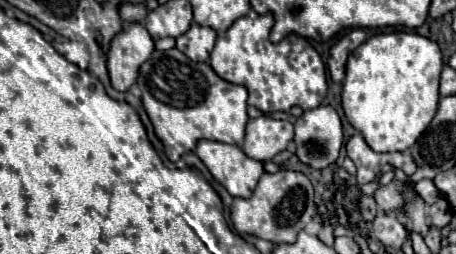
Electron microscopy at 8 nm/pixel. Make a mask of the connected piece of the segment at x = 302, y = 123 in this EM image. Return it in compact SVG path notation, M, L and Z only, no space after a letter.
M330 105L304 111L294 123L296 129L296 157L312 167L326 169L336 163L344 141L342 121Z

